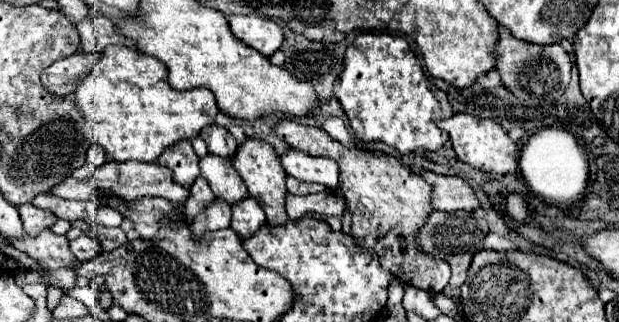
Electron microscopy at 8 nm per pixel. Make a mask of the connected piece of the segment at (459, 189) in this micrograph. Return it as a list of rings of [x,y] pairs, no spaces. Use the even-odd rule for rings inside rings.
[[[421,169],[419,175],[431,185],[431,205],[437,211],[473,211],[479,207],[479,201],[473,189],[459,177],[437,175]]]

